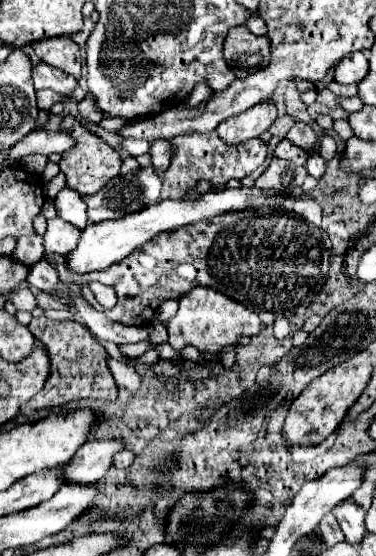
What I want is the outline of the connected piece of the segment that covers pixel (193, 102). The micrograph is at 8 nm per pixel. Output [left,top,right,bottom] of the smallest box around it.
[187,82,213,106]

